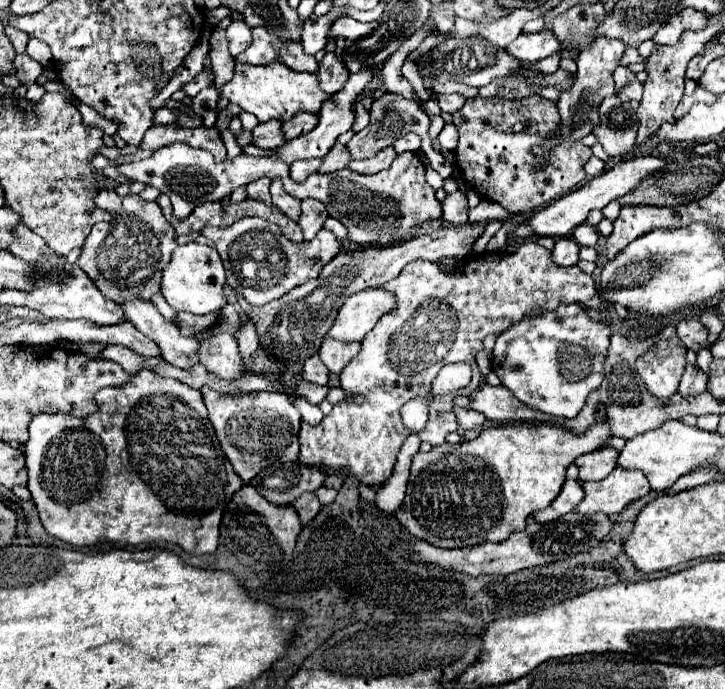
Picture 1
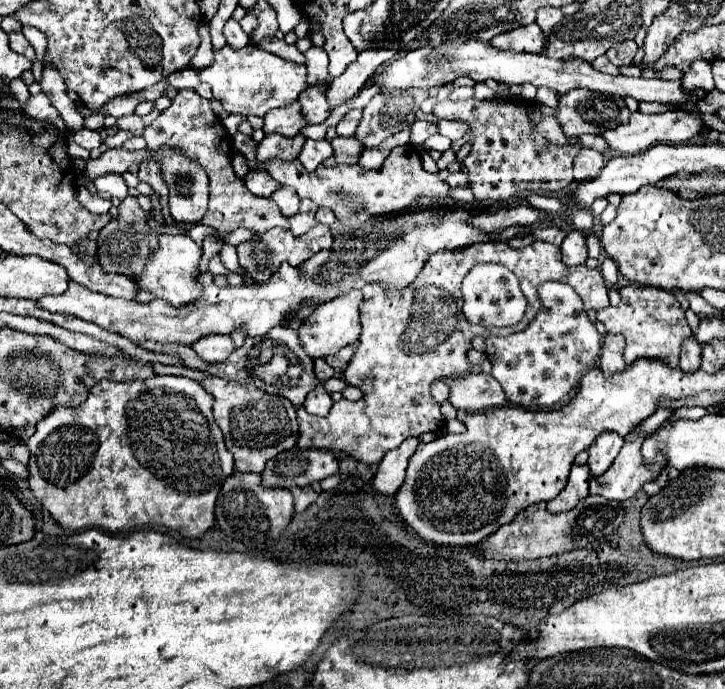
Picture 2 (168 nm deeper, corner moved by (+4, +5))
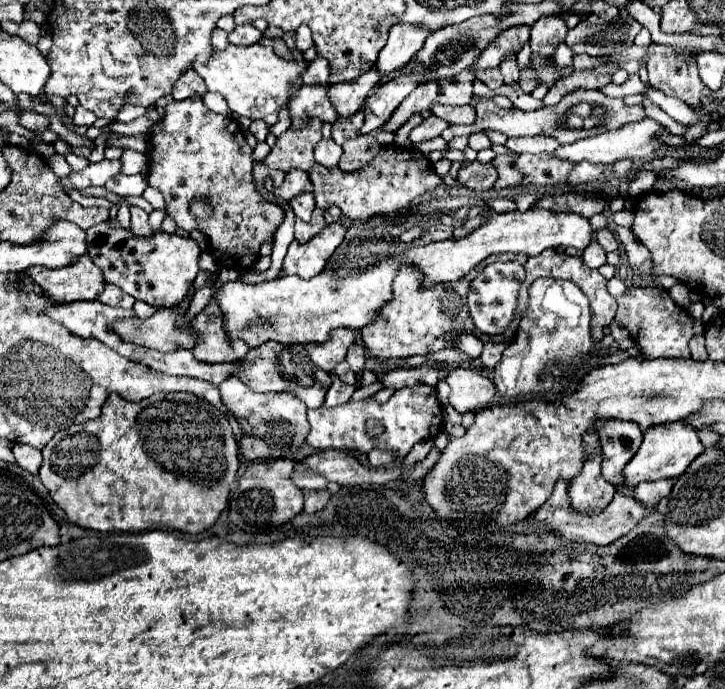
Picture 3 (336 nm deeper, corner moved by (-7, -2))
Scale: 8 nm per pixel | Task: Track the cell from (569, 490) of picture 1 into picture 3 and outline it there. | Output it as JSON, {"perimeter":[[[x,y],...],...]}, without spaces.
{"perimeter":[[[600,455],[586,457],[582,473],[570,481],[568,497],[576,511],[602,511],[616,493],[616,487],[600,475],[600,461]]]}

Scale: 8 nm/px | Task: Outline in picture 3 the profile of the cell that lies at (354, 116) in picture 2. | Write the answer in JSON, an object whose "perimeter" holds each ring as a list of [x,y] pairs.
{"perimeter":[[[358,111],[356,115],[348,117],[348,119],[338,119],[334,125],[332,125],[332,139],[342,145],[346,139],[352,139],[356,135],[360,135],[360,127],[364,123],[364,113]]]}

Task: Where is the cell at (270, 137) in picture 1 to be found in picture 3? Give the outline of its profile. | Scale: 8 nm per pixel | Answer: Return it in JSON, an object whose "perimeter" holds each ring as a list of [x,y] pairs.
{"perimeter":[[[302,85],[290,99],[288,109],[292,127],[306,127],[308,119],[318,117],[322,123],[334,123],[338,119],[332,103],[328,101],[328,85]]]}

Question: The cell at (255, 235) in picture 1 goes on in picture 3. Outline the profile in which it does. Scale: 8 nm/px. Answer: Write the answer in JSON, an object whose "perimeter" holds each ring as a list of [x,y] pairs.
{"perimeter":[[[340,223],[326,225],[314,239],[308,243],[292,241],[288,247],[288,255],[284,257],[282,275],[298,275],[302,279],[310,279],[324,269],[326,261],[334,253],[334,249],[342,243],[346,229]]]}

